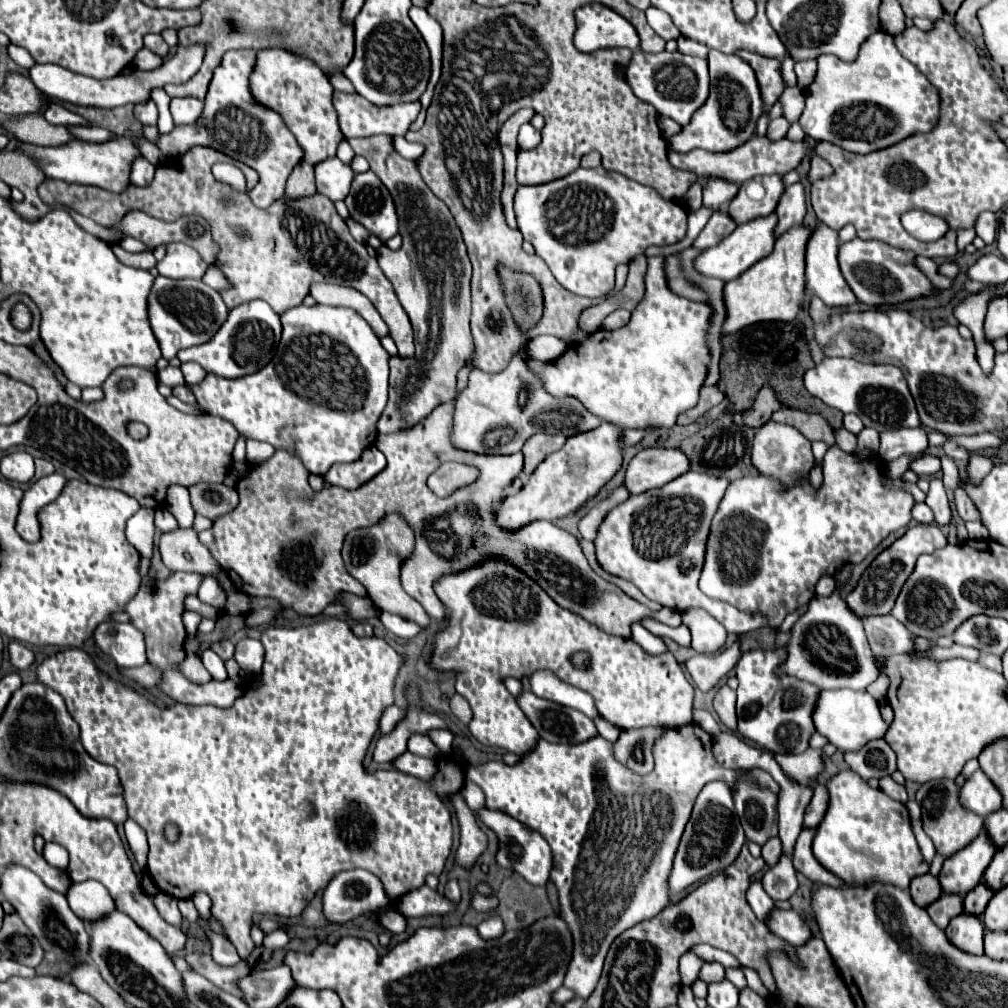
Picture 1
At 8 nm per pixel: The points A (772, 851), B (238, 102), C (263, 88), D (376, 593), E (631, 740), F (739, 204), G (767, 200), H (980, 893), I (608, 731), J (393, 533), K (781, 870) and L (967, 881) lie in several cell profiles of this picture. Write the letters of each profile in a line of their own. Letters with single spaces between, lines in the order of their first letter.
A
B
C
D J
E
F G
H
I
K
L

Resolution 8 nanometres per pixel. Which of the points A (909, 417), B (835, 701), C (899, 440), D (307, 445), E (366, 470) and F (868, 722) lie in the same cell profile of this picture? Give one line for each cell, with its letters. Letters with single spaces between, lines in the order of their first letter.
A
B F
C
D
E

